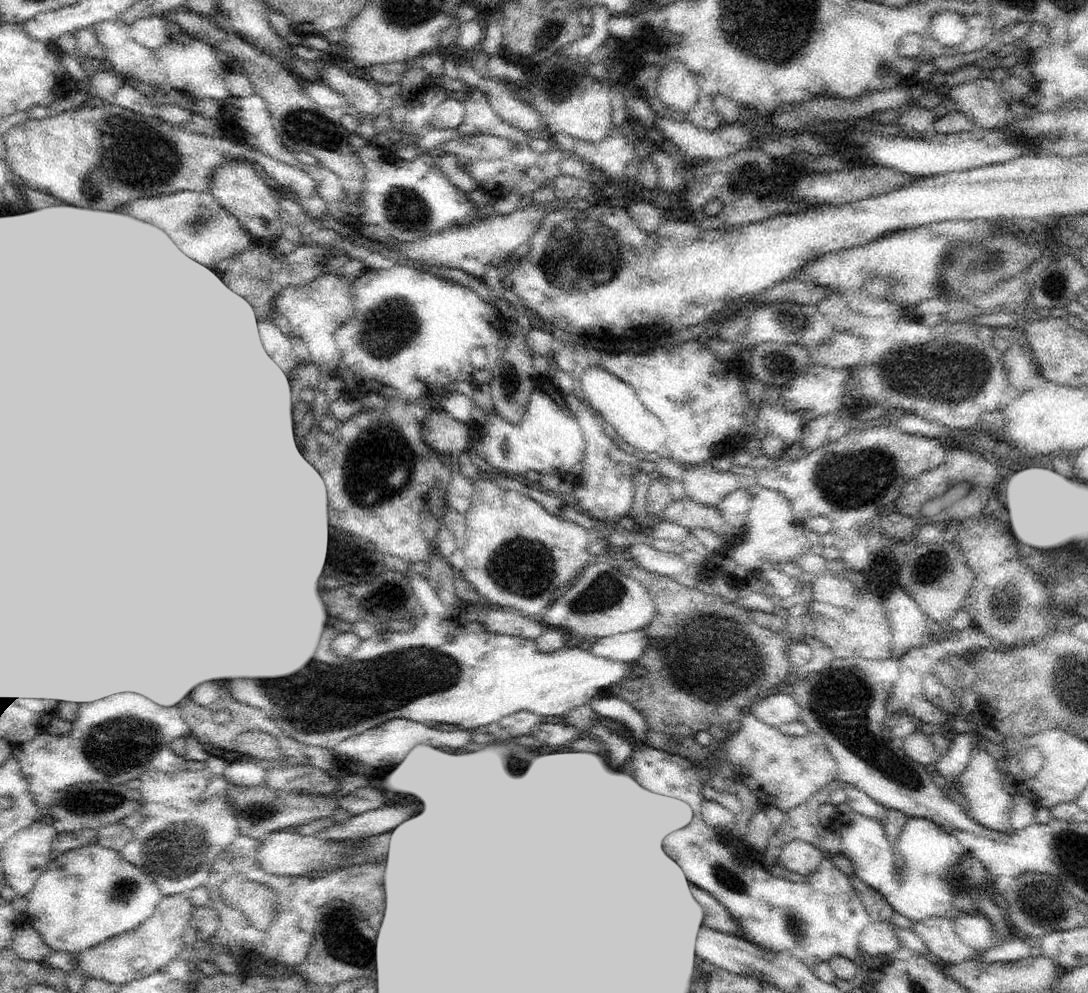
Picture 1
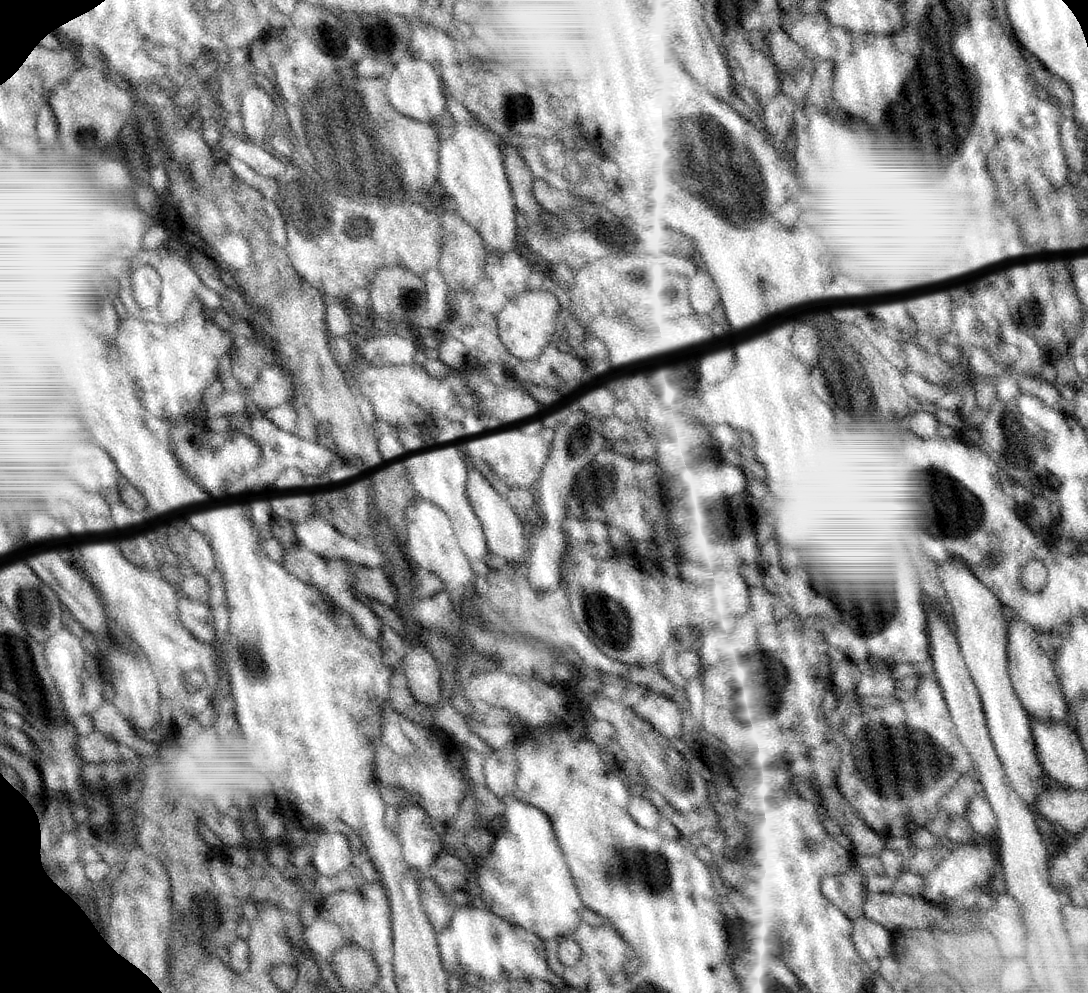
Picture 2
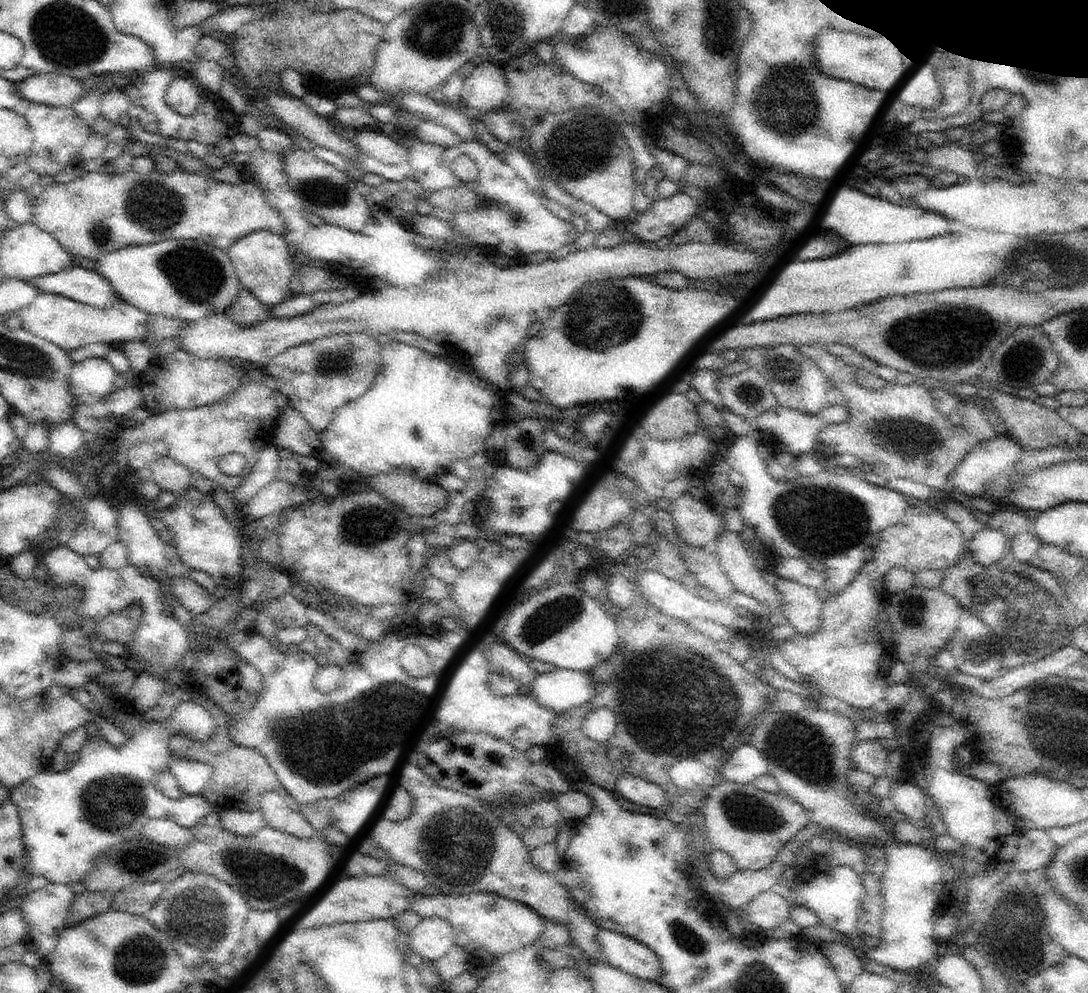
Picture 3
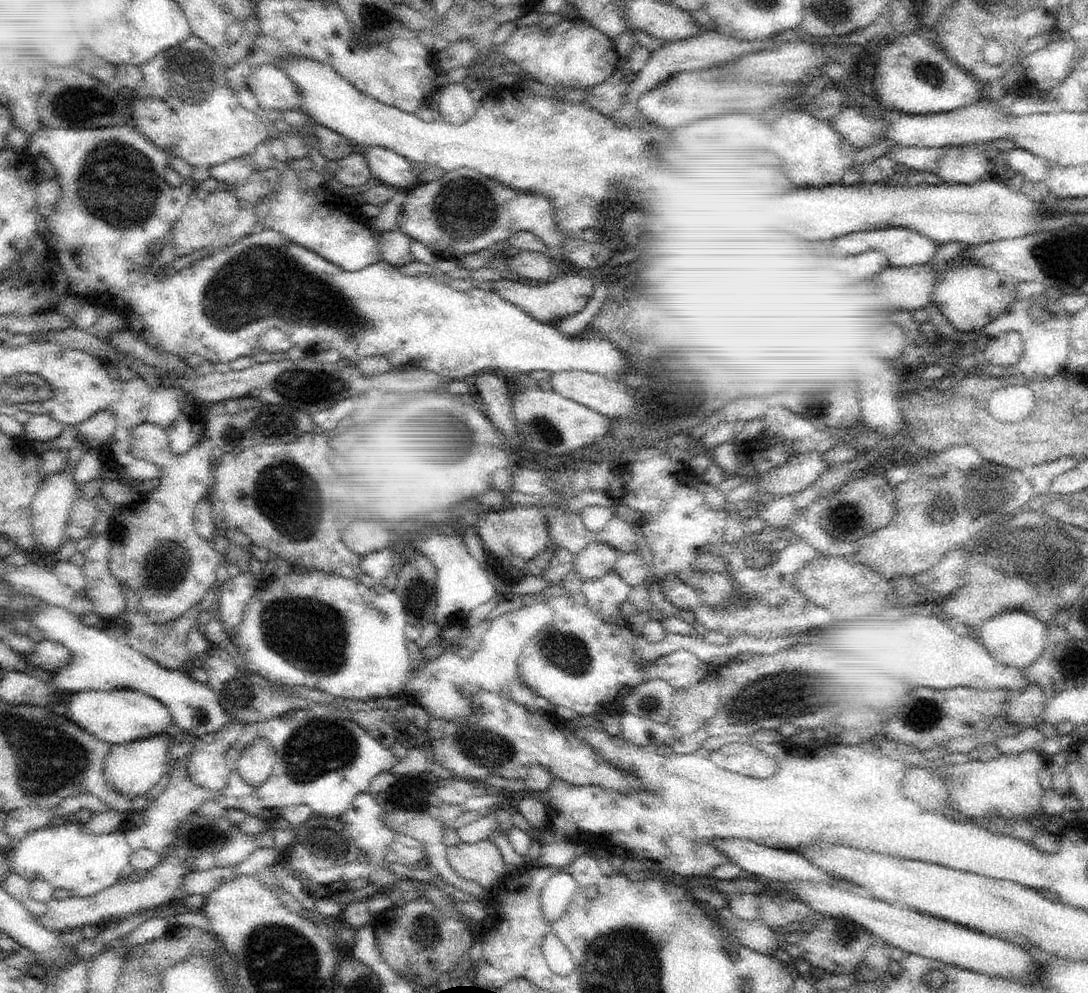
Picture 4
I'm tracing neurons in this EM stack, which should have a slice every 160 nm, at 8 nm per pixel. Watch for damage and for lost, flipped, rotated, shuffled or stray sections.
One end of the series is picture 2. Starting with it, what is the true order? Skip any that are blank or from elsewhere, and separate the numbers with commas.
2, 4, 1, 3

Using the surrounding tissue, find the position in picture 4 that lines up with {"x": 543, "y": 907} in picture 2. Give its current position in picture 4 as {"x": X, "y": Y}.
{"x": 278, "y": 207}

